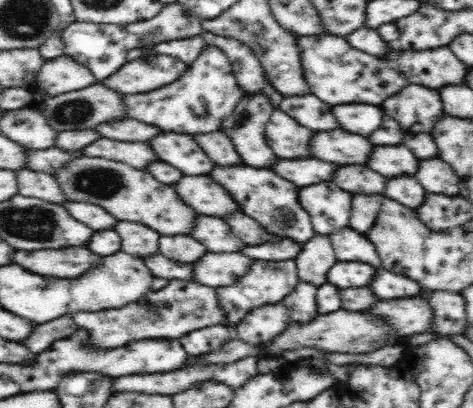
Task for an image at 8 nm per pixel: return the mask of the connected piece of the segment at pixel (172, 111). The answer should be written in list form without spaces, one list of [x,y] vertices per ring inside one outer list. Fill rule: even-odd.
[[[206,47],[176,82],[154,92],[124,96],[124,110],[128,118],[158,126],[166,132],[206,134],[218,130],[222,121],[245,95],[246,92],[240,88],[224,51],[216,47]]]

